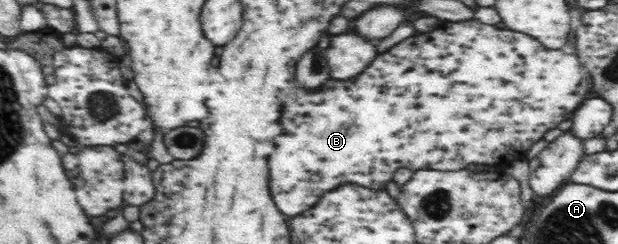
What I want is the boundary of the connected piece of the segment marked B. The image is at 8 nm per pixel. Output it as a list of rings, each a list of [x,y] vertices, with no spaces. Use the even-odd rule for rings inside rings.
[[[472,19],[472,21],[460,21],[460,23],[452,23],[452,21],[446,21],[442,27],[436,27],[436,29],[428,31],[428,33],[420,33],[420,35],[416,35],[416,37],[410,37],[410,39],[406,39],[406,41],[402,41],[402,43],[394,45],[392,49],[388,49],[386,53],[379,53],[378,57],[371,61],[370,75],[358,75],[354,77],[354,79],[356,79],[356,81],[344,81],[344,85],[336,85],[336,81],[328,81],[328,83],[324,83],[324,89],[320,89],[320,93],[312,93],[310,97],[308,97],[308,93],[300,93],[300,85],[296,85],[296,83],[294,83],[294,99],[282,99],[282,95],[278,95],[278,97],[280,97],[280,101],[282,101],[282,103],[280,103],[280,107],[276,107],[276,111],[278,113],[276,123],[280,125],[280,131],[278,131],[278,133],[280,133],[280,137],[276,137],[276,149],[271,153],[270,156],[270,189],[272,189],[272,195],[274,195],[274,201],[276,201],[278,209],[280,209],[284,215],[296,217],[296,215],[304,213],[304,210],[308,210],[313,206],[316,206],[317,203],[320,202],[320,199],[326,193],[329,193],[330,190],[334,189],[334,187],[347,184],[348,182],[351,182],[352,185],[371,187],[372,190],[386,190],[388,183],[393,181],[392,175],[398,169],[408,169],[413,173],[422,169],[439,170],[440,172],[452,172],[453,170],[466,170],[466,167],[468,167],[470,164],[486,164],[489,168],[492,169],[510,165],[510,163],[523,157],[535,143],[544,138],[546,133],[558,128],[558,125],[560,125],[560,123],[562,123],[566,117],[572,115],[573,111],[582,103],[582,101],[586,99],[586,95],[588,95],[588,91],[590,91],[591,77],[590,72],[584,67],[584,64],[582,64],[580,58],[570,50],[546,48],[528,34],[513,32],[512,30],[506,28],[498,28],[497,26],[493,25],[484,25],[484,23],[476,21],[476,19]]]

